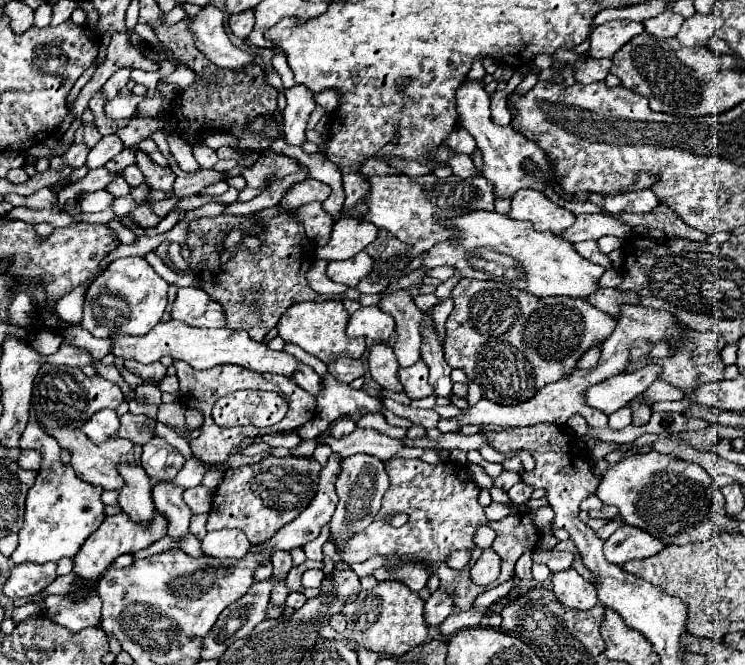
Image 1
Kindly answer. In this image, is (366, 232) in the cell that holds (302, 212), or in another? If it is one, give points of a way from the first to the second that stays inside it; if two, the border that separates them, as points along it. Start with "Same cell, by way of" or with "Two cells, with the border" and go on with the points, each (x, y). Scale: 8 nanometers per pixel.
Two cells, with the border (316, 248), (321, 248), (327, 245), (335, 221)

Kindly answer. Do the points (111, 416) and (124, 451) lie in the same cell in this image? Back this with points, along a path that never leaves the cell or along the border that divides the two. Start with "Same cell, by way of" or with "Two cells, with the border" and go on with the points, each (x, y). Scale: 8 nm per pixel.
Two cells, with the border (82, 428), (84, 434), (93, 443), (96, 444), (107, 442), (110, 438), (115, 437)

